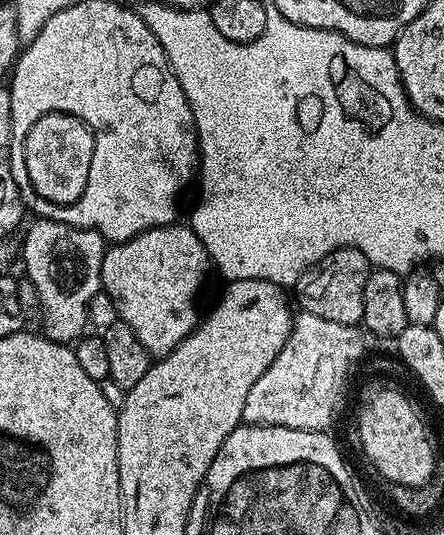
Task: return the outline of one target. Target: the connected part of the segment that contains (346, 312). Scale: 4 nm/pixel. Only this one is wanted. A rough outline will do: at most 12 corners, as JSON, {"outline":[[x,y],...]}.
{"outline":[[328,252],[297,280],[301,309],[358,326],[371,269],[364,252]]}

